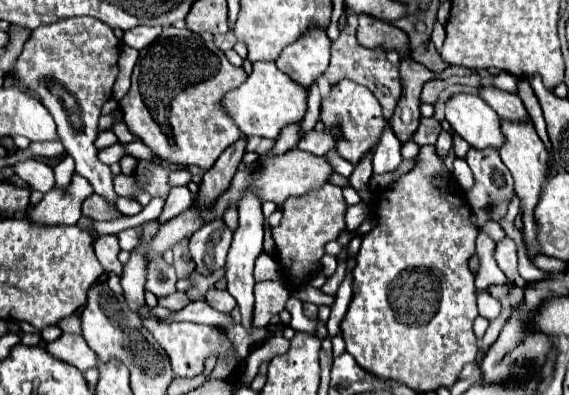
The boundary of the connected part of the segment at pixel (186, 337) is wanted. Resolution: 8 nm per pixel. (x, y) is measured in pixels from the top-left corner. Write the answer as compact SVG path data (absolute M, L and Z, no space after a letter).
M143 319L143 325L153 333L153 337L163 345L163 349L169 353L171 367L175 377L195 377L203 371L205 357L209 353L229 353L233 349L229 337L219 327L211 325L197 325L197 323L159 323L155 319Z

